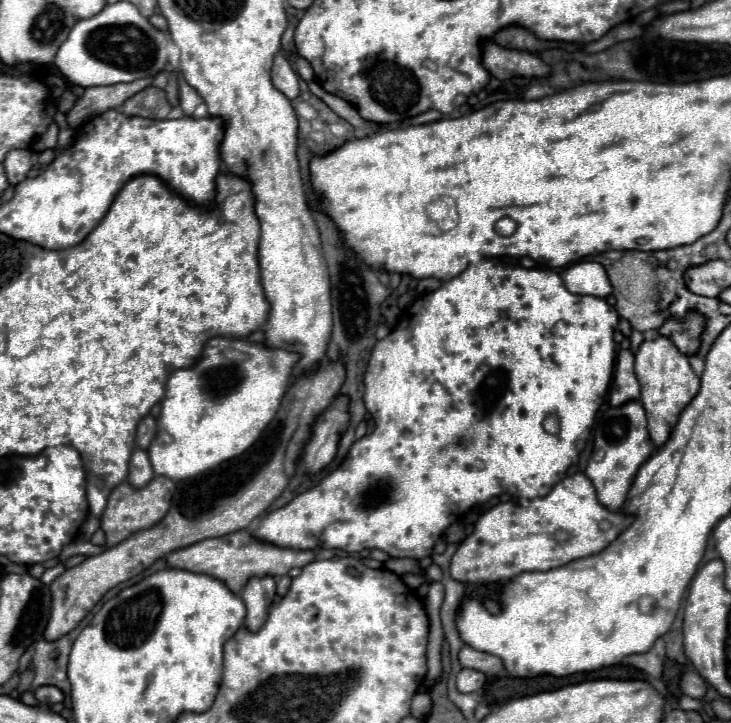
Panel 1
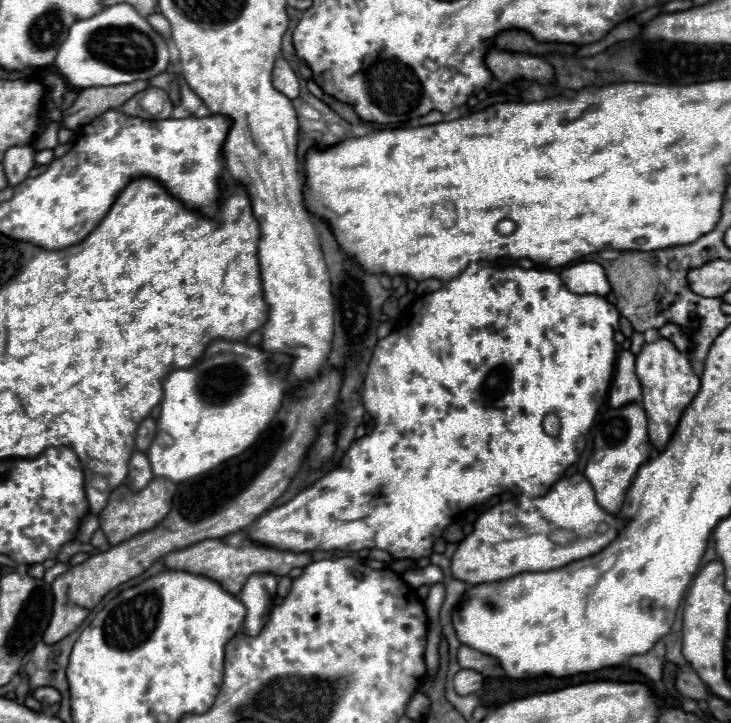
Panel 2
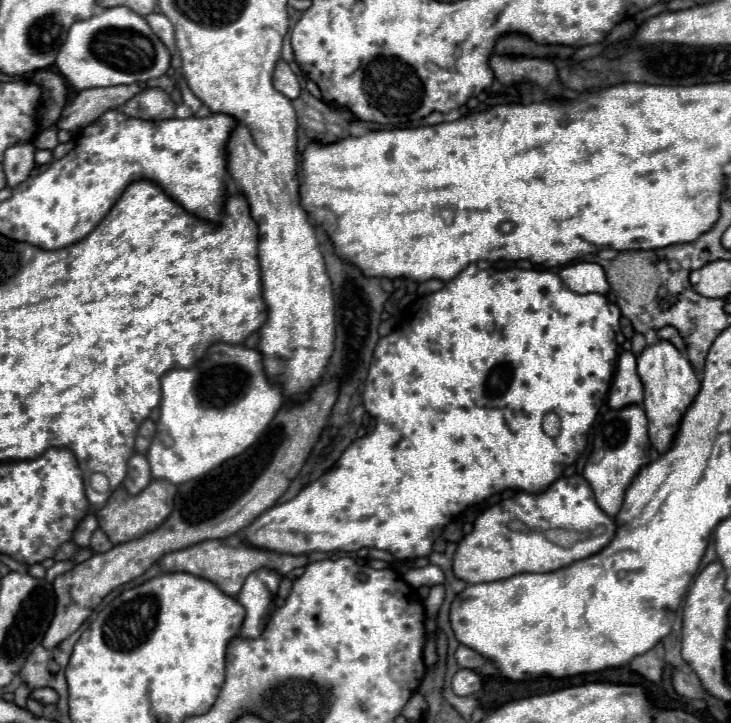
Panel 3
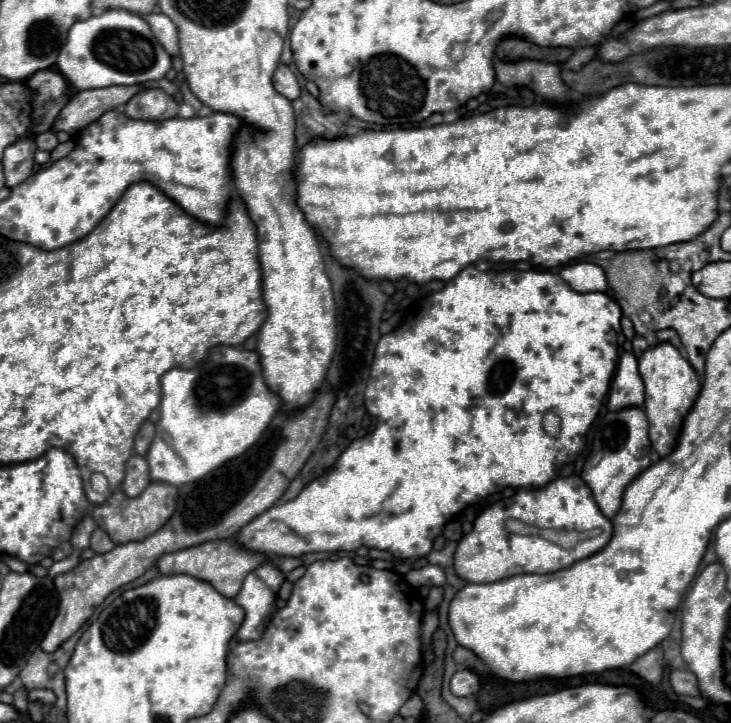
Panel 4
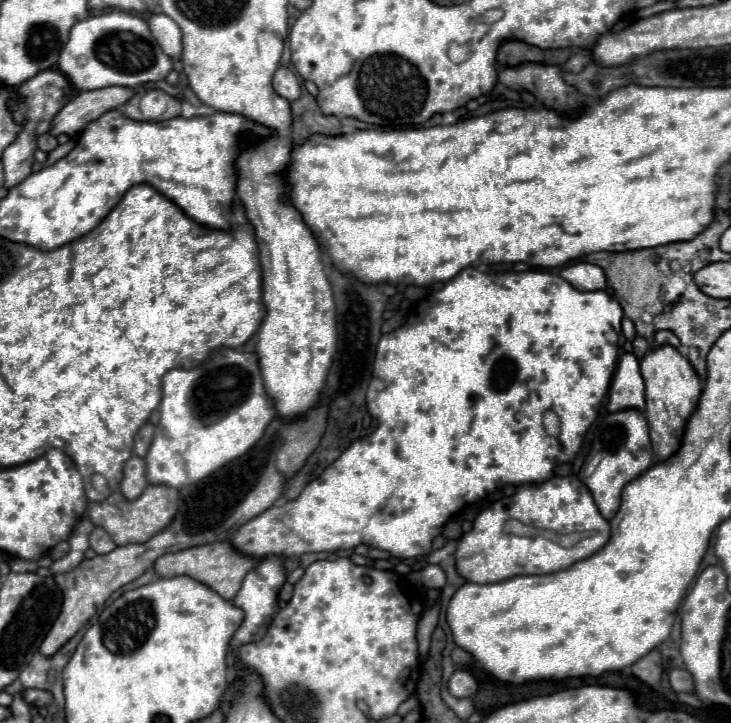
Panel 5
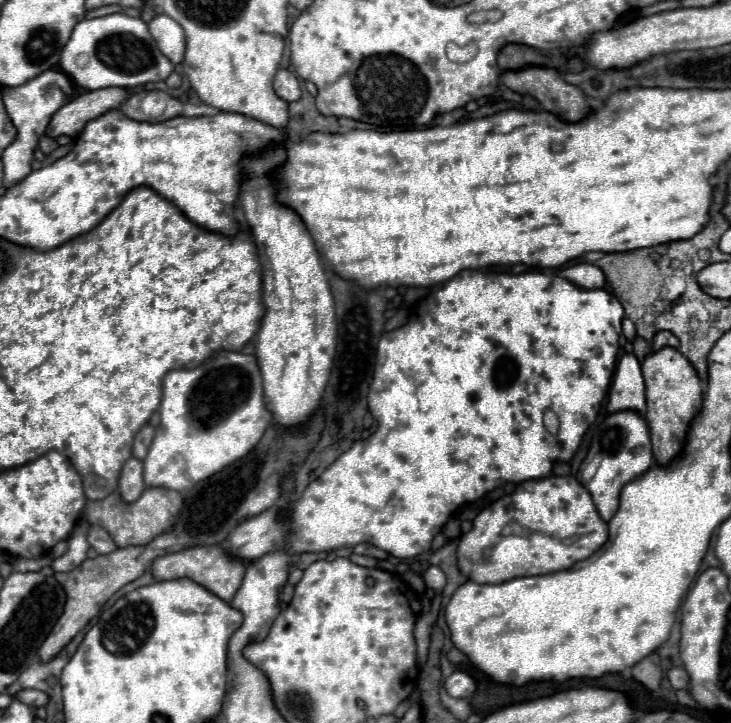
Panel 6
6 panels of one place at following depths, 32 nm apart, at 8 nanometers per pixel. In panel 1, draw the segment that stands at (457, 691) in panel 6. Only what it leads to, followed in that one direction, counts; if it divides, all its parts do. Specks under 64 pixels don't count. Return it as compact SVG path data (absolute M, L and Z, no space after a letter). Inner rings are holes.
M462 670L456 678L456 686L460 692L468 694L468 692L478 692L482 690L486 682L486 674L480 672L480 670Z

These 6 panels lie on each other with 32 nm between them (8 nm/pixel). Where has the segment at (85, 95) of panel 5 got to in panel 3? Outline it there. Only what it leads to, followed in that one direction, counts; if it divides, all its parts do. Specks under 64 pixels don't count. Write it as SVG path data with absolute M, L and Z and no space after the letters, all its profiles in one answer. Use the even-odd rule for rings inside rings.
M136 82L136 84L128 84L128 86L88 88L84 92L78 92L74 102L62 110L58 128L64 128L64 130L76 134L84 126L92 124L106 110L126 104L126 100L130 100L134 94L138 94L144 88L146 88L144 82Z

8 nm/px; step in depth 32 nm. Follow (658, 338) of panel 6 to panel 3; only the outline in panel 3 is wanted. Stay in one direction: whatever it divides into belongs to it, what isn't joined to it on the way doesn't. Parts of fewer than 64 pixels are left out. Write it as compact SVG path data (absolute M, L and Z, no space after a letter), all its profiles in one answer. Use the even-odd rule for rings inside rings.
M664 326L664 328L660 328L660 330L658 330L658 338L672 342L678 350L684 350L684 348L686 348L684 338L680 336L680 332L678 332L674 326Z

